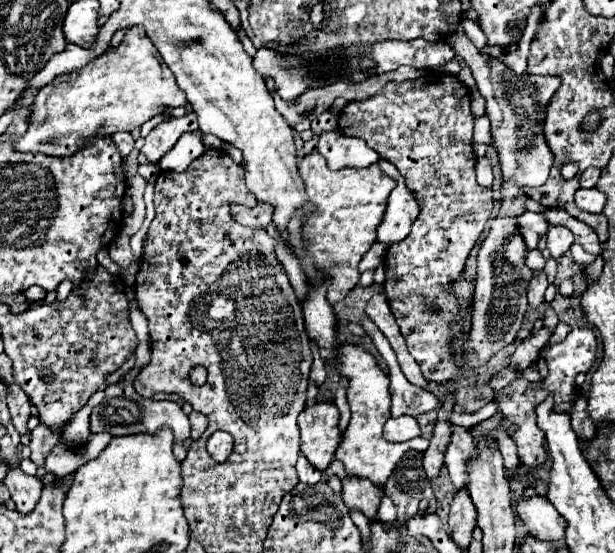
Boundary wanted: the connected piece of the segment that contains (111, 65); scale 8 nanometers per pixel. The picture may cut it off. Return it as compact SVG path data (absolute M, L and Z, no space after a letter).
M134 26L126 32L126 38L116 50L104 52L100 58L86 64L86 68L78 68L70 74L56 76L52 84L48 84L38 92L28 132L16 142L16 150L42 152L46 156L58 156L58 158L72 156L86 144L86 140L94 136L110 136L120 130L130 132L134 128L140 128L156 114L162 114L166 108L178 108L178 106L186 106L186 94L176 86L174 74L170 74L170 68L158 56L158 50L146 36L144 28Z

